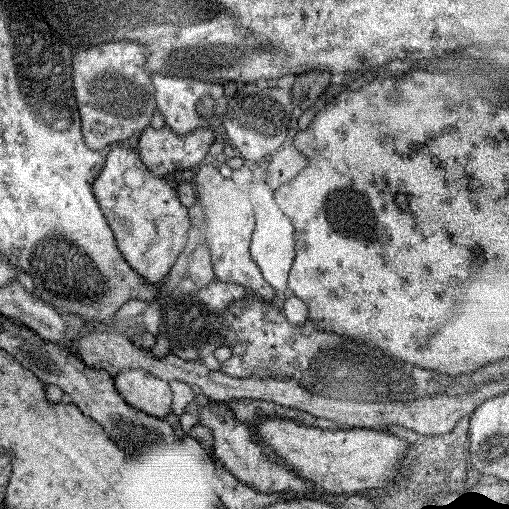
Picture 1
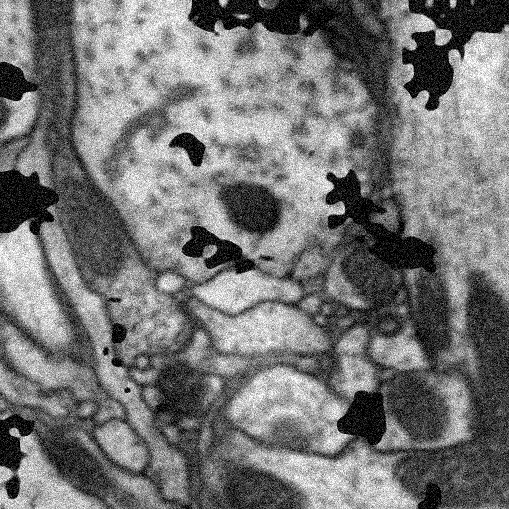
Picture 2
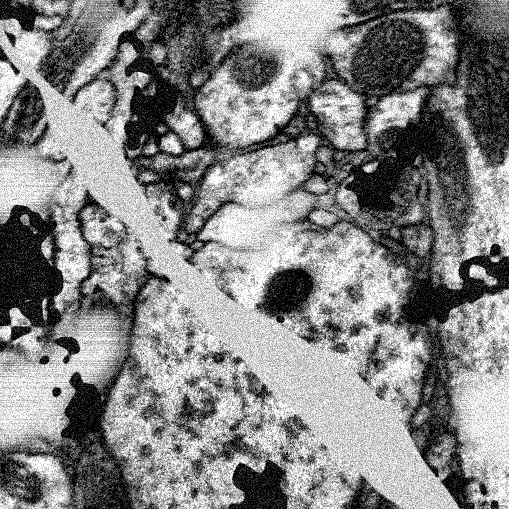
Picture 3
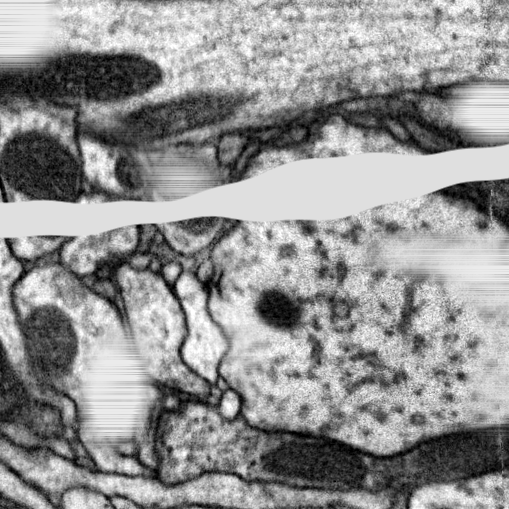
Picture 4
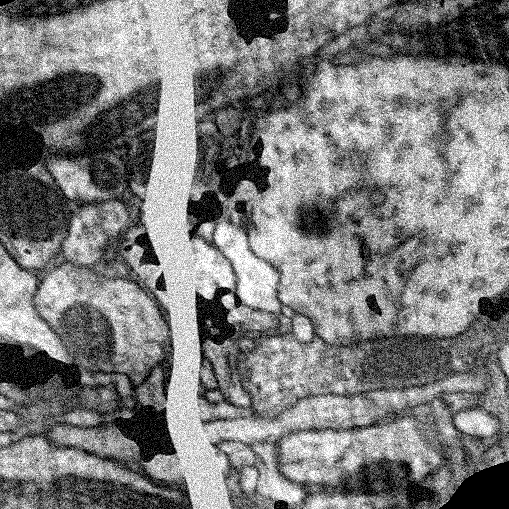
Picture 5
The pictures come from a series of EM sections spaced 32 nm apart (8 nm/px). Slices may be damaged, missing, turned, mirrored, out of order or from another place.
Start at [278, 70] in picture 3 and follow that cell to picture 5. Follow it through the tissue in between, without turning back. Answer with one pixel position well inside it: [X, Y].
[113, 326]

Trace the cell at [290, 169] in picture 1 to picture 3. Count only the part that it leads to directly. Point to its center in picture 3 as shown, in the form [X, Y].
[323, 218]

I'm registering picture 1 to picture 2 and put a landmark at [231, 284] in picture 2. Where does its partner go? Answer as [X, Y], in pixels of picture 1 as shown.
[279, 250]

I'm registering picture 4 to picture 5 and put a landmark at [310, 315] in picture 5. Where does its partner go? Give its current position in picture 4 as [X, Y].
[242, 393]

